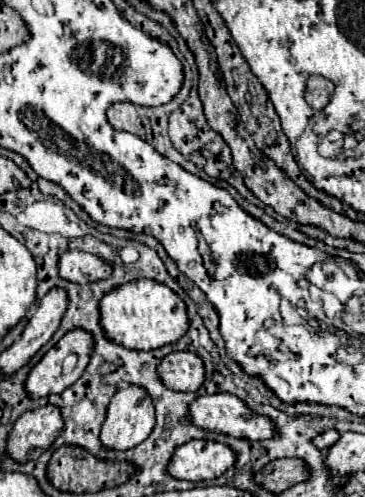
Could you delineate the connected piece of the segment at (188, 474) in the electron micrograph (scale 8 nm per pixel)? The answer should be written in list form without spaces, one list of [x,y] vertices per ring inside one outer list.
[[[191,440],[173,452],[167,472],[171,472],[171,476],[177,480],[213,480],[229,470],[235,464],[235,458],[235,452],[225,444],[211,440]]]

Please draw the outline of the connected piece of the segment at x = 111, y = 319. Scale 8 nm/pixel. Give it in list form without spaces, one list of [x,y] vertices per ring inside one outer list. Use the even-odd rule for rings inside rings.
[[[147,278],[121,284],[107,292],[107,296],[99,300],[99,322],[111,342],[129,350],[155,350],[165,344],[175,344],[189,328],[183,300],[165,284]]]

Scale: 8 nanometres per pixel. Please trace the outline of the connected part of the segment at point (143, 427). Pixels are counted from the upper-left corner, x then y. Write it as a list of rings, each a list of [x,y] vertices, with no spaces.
[[[139,386],[119,388],[117,394],[109,402],[107,418],[101,426],[99,440],[101,440],[103,448],[129,450],[129,448],[135,448],[137,444],[141,444],[151,434],[153,426],[155,426],[155,410],[153,410],[153,404],[151,404],[151,398],[147,396],[147,392]]]

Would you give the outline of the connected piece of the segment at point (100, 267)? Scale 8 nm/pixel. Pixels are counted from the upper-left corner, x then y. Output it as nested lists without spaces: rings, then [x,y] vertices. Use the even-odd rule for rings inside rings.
[[[67,250],[59,258],[59,276],[75,284],[89,284],[111,274],[111,266],[93,254],[81,250]]]

